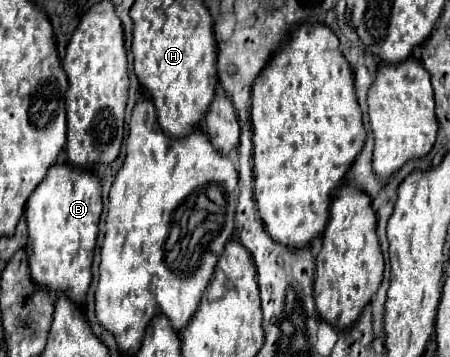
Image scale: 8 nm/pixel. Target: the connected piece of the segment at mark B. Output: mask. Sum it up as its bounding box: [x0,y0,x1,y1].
[26,163,102,305]

